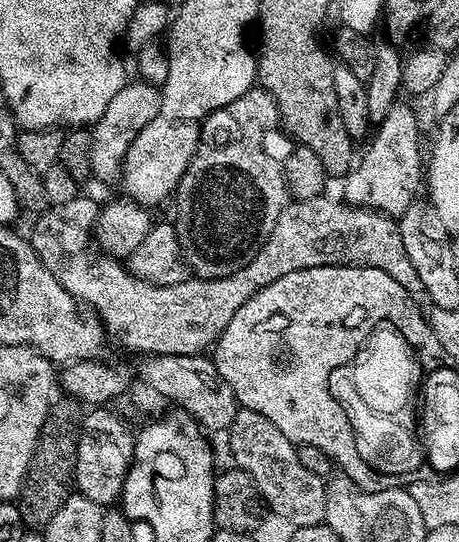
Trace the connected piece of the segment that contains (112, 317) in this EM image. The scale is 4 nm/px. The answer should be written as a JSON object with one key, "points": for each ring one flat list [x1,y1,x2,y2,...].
{"points":[[85,195,69,200,61,205,52,205,44,213,34,219,34,226,29,235,29,243,37,254,37,259,63,284,67,292,82,307,88,308,94,315,101,319,101,325,110,339,118,338,123,345,139,350,141,354,188,354,204,355,212,347,217,338,231,324,231,316,255,296,255,292,262,286,279,280,279,276,287,276,287,272,295,272,303,268,316,266,366,266,379,268,391,276,391,280,403,284,403,288,415,300,415,304,422,312,428,312,434,305,431,296,423,286,415,267,407,256,407,248,403,248,403,236,396,217,381,214,377,210,365,210,361,206,351,206,344,200,322,196,319,198,302,198,290,201,284,212,279,216,275,228,271,228,271,236,257,249,257,254,250,260,248,266,239,268,231,276,222,278,198,278,190,276,179,284,156,286,144,282,133,275,124,261,118,260,112,254,105,253,93,247,91,231,97,220,100,205]]}

